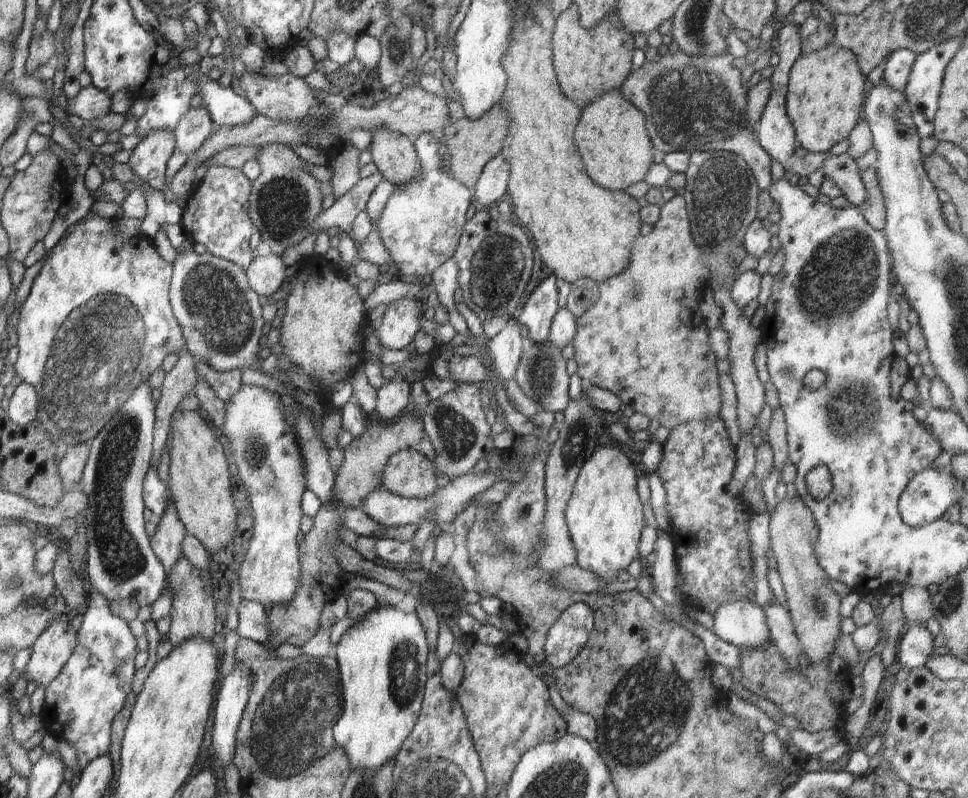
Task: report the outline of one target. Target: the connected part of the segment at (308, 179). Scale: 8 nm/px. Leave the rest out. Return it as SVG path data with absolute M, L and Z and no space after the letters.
M267 144L258 150L261 174L251 182L248 212L262 241L270 246L271 253L282 256L286 249L300 244L310 235L310 224L322 212L322 192L318 180L304 166L304 161L289 146Z

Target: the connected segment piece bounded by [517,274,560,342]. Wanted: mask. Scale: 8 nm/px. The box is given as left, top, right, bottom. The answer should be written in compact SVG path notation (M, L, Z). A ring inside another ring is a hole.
M551 274L534 289L520 310L517 320L528 327L528 341L546 342L549 340L551 324L559 309L559 284L558 278Z

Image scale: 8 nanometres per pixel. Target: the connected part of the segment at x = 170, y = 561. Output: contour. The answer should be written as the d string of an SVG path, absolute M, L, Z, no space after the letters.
M168 491L168 506L164 508L164 514L155 519L157 522L156 534L150 539L150 546L165 568L168 574L172 566L183 556L182 540L186 538L188 531L184 523L178 518L172 494Z

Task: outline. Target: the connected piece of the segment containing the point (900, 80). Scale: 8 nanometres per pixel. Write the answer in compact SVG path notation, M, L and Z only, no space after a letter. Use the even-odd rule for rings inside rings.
M910 49L896 50L888 57L882 78L892 90L904 94L916 57L917 54Z

